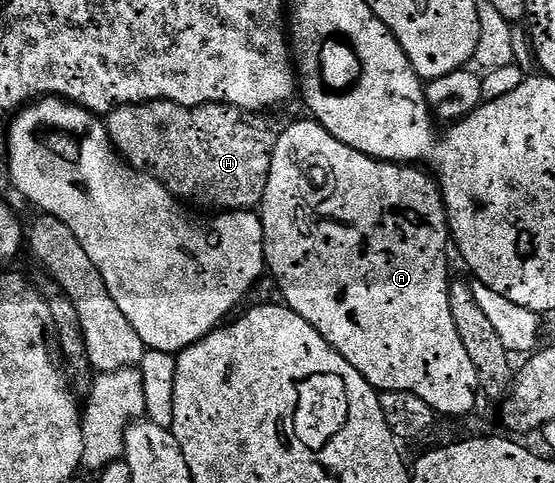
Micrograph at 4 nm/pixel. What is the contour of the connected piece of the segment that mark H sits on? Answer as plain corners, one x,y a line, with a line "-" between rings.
147,101
137,105
123,105
115,109
113,113
107,114
106,128
112,148
128,162
131,168
137,169
139,173
151,175
158,183
162,183
168,188
173,197
181,202
187,203
189,206
201,205
204,209
216,209
212,211
219,211
220,213
242,213
255,210
259,206
260,200
266,195
266,183
270,179
270,163
274,155
277,134
274,132
274,129
272,133
271,127
263,121
264,119
263,116
255,113
246,113
233,105
193,105
189,107
187,105
179,105
173,101

